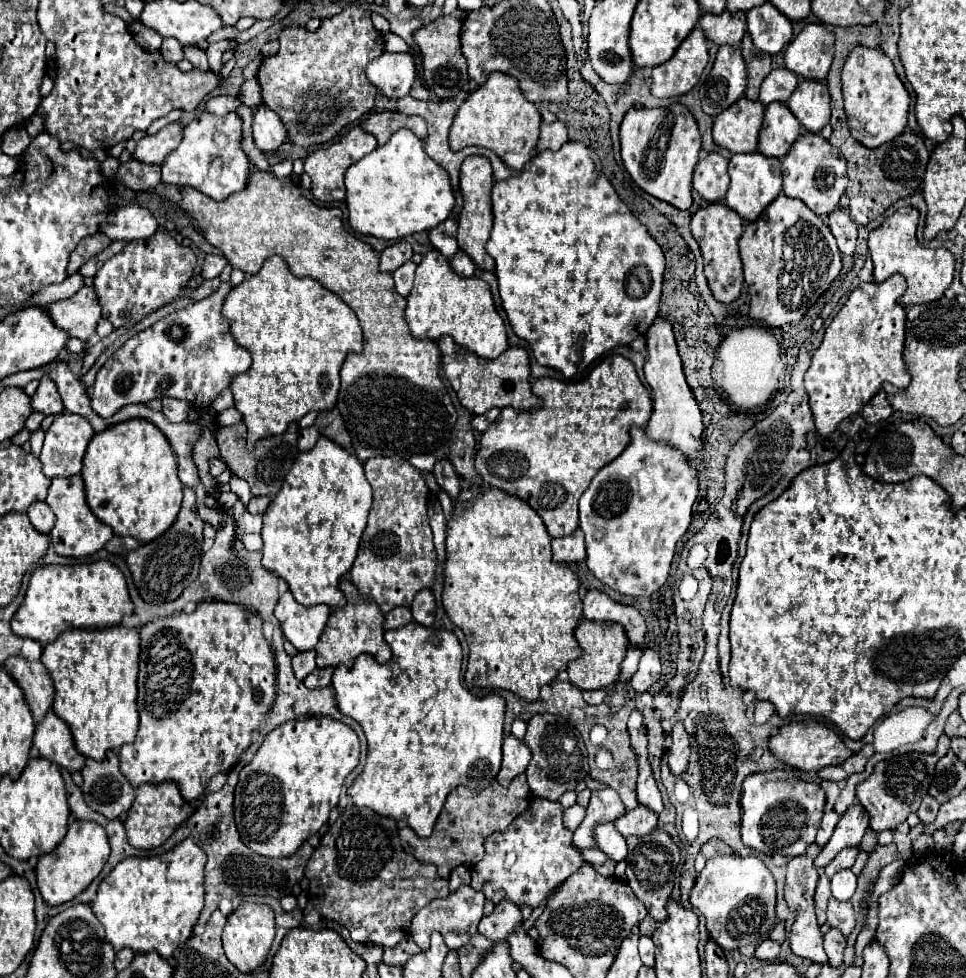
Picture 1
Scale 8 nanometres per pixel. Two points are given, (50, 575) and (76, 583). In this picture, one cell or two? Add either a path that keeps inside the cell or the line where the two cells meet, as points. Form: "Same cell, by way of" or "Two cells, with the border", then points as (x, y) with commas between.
Same cell, by way of (52, 574), (54, 581)

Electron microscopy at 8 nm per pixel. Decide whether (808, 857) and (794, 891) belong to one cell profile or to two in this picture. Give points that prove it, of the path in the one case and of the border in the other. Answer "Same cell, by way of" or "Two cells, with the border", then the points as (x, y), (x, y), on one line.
Same cell, by way of (799, 874)

